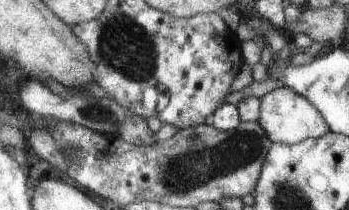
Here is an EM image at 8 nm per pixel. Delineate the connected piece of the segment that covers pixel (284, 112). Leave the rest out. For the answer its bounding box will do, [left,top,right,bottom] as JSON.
[257,87,329,145]

